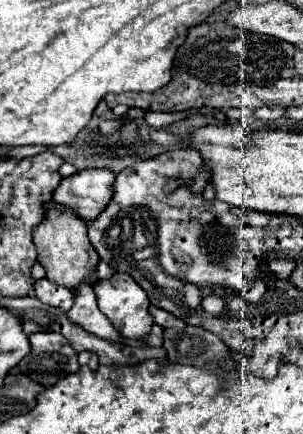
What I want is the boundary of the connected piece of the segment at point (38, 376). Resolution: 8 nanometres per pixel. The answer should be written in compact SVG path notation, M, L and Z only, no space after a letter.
M38 332L32 334L32 352L20 360L18 368L34 382L50 388L68 374L78 372L80 364L76 350L62 334Z

